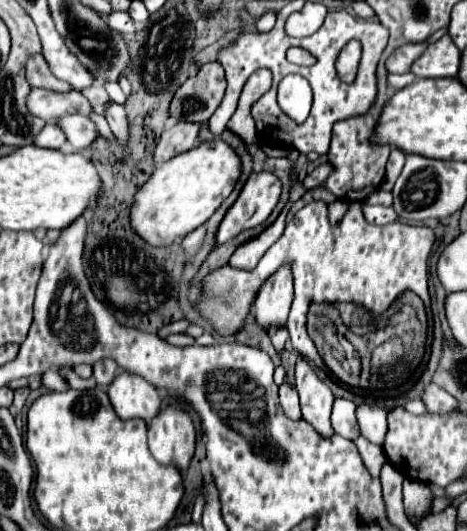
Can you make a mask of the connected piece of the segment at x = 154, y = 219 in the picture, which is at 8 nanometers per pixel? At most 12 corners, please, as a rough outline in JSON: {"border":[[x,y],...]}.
{"border":[[224,140],[160,164],[132,230],[170,246],[232,194],[240,156]]}

